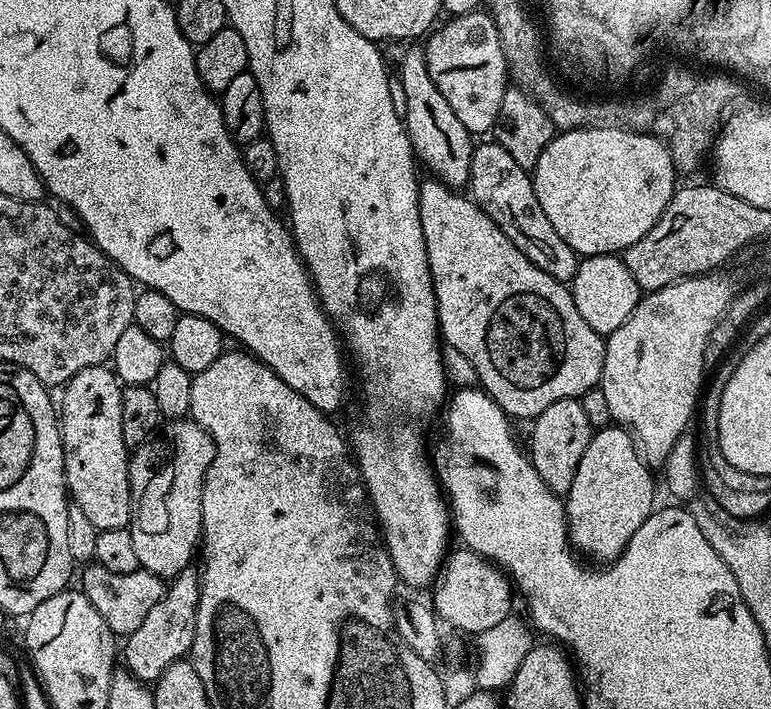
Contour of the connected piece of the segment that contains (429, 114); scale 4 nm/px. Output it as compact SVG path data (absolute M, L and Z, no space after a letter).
M408 46L404 57L400 60L398 79L402 82L402 90L406 90L406 112L402 119L408 130L412 143L412 151L419 163L429 168L431 175L441 180L450 188L463 189L468 183L470 166L472 165L472 149L474 136L458 122L454 110L442 98L438 86L434 86L434 78L430 78L430 70L426 70L426 58L423 47Z

